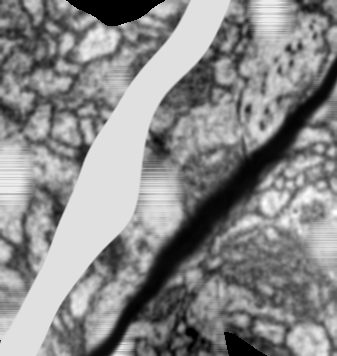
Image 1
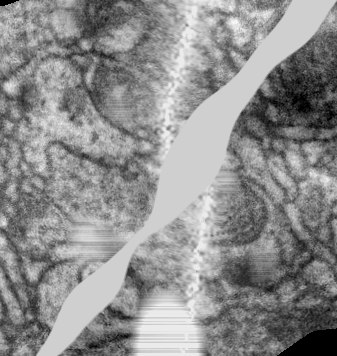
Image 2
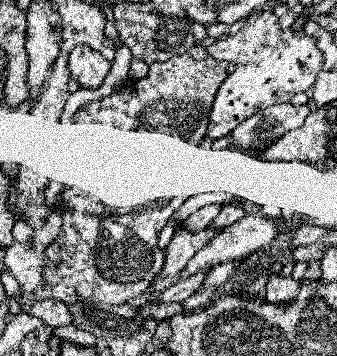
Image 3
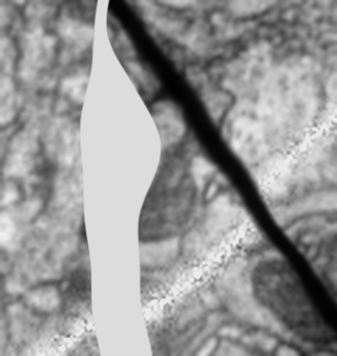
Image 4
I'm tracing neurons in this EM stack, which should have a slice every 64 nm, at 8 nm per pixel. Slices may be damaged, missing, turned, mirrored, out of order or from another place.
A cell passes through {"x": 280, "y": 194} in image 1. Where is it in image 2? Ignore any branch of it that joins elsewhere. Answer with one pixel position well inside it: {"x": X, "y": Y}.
{"x": 242, "y": 34}

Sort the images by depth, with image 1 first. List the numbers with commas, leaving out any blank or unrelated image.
1, 4, 3, 2

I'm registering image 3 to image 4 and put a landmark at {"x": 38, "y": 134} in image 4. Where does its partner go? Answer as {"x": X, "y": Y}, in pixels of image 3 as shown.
{"x": 54, "y": 112}

